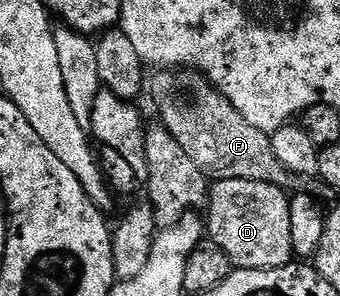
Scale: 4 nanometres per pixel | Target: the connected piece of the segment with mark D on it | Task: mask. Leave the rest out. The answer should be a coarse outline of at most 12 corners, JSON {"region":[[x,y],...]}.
{"region":[[212,182],[208,236],[237,269],[294,260],[290,194]]}

